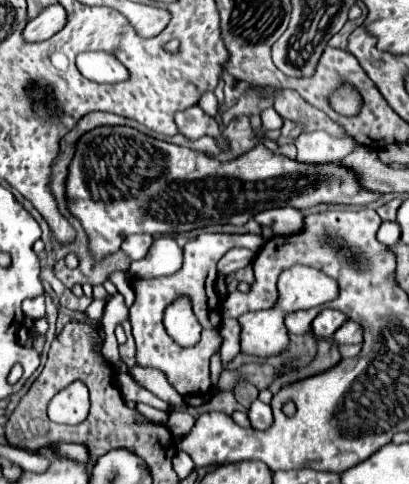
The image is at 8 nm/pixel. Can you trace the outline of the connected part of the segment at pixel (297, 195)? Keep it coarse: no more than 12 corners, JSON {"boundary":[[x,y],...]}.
{"boundary":[[134,128],[78,142],[66,180],[96,260],[132,234],[360,206],[340,164],[218,162]]}

